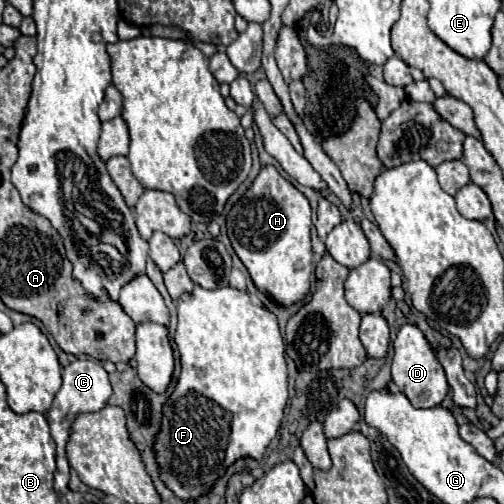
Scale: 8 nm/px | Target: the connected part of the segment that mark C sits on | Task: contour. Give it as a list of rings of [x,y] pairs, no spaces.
[[[78,358],[74,362],[70,362],[64,370],[62,370],[62,388],[58,390],[52,408],[46,412],[46,420],[50,426],[50,434],[56,440],[56,474],[54,474],[54,490],[58,494],[62,494],[62,490],[68,486],[68,460],[66,460],[66,442],[70,436],[70,426],[76,420],[78,414],[84,412],[98,412],[100,408],[106,406],[108,398],[112,396],[112,386],[108,380],[108,372],[102,368],[100,362],[96,360],[88,360],[88,358]]]

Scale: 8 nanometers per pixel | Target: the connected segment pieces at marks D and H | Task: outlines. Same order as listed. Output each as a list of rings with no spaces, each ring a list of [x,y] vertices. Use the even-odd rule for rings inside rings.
[[[404,324],[396,334],[394,358],[392,358],[392,380],[398,386],[398,390],[402,394],[406,394],[406,398],[416,408],[438,406],[448,392],[444,368],[440,368],[440,362],[436,360],[432,348],[430,348],[430,342],[420,332],[420,328],[414,324]]]
[[[274,166],[260,170],[252,186],[226,216],[234,252],[248,268],[256,288],[280,306],[302,302],[310,292],[310,276],[314,270],[310,216],[312,210],[306,196],[282,178]]]

